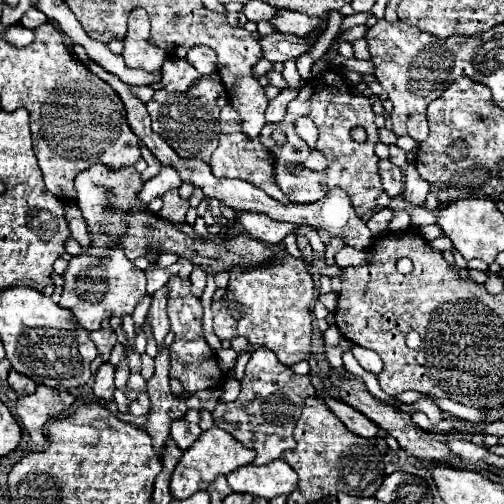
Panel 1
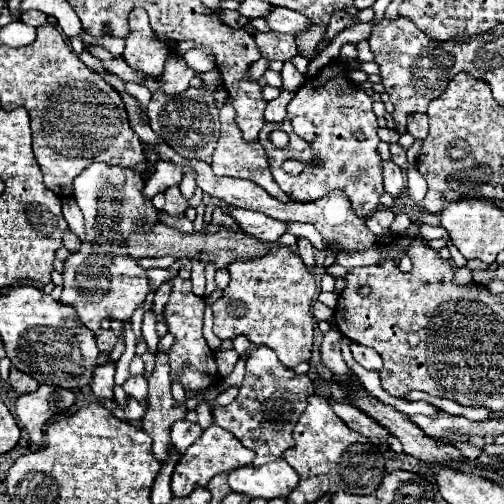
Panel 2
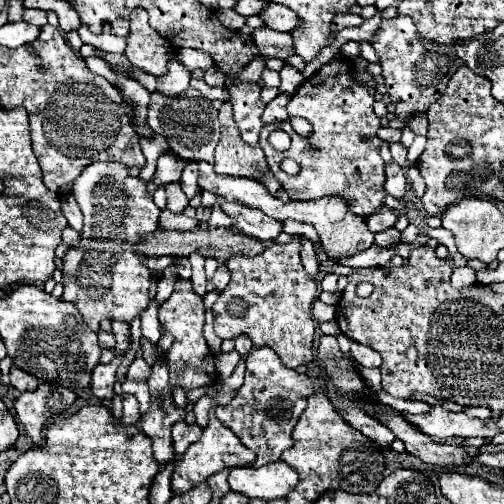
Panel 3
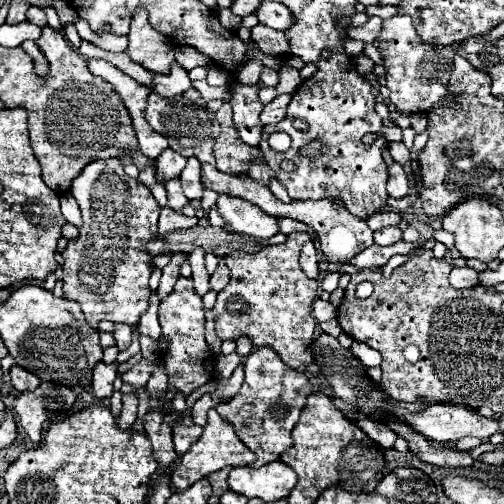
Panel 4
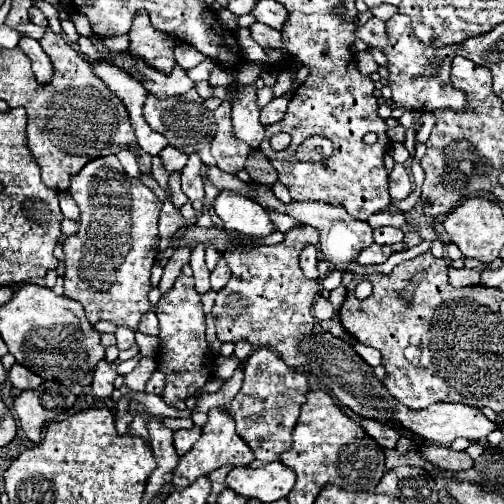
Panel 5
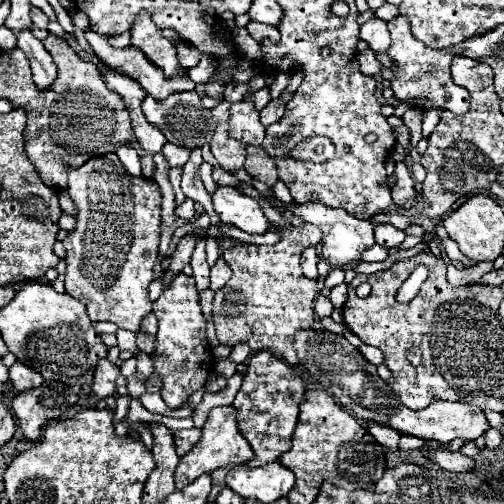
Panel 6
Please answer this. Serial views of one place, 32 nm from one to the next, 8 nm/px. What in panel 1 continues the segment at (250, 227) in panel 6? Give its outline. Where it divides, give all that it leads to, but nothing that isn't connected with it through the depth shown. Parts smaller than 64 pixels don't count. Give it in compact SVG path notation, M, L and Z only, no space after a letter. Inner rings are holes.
M238 212L238 220L242 222L244 230L266 244L282 244L282 240L288 234L294 234L294 230L298 228L296 224L284 224L284 222L276 222L264 214L252 214L252 212Z

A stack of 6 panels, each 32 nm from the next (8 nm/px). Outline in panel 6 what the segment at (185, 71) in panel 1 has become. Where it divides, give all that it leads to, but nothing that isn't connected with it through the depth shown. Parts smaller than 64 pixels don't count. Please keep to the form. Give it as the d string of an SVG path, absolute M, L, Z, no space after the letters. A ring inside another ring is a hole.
M86 30L86 38L88 38L90 46L94 48L94 52L98 54L98 58L106 66L116 68L118 72L134 78L136 82L142 84L142 88L150 96L156 96L158 100L164 100L164 96L170 96L172 92L194 90L194 86L196 86L182 72L176 72L176 76L166 78L164 72L160 72L160 68L156 68L154 64L150 64L144 58L144 54L140 50L136 50L134 46L112 48L108 44L108 36L96 34L94 30Z

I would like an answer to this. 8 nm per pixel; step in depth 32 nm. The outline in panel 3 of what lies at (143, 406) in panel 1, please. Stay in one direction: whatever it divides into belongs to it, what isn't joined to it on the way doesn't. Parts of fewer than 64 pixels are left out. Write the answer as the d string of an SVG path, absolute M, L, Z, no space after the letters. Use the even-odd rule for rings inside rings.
M126 396L124 398L124 416L122 416L122 422L124 424L138 424L142 412L140 412L140 406L138 406L138 400L134 396Z

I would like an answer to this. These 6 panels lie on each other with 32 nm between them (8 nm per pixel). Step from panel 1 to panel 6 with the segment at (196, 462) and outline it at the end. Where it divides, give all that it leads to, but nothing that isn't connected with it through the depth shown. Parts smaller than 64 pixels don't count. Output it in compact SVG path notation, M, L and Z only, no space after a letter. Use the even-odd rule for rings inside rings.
M220 406L220 408L212 408L210 414L208 414L208 420L202 428L202 436L198 440L198 444L186 454L180 458L180 464L174 472L174 482L176 482L176 488L184 488L188 486L190 482L194 482L198 476L206 474L206 472L212 472L216 468L222 468L222 466L228 466L228 464L246 464L248 460L252 460L254 452L250 448L250 444L246 442L246 438L240 434L238 426L236 426L236 410L232 406Z

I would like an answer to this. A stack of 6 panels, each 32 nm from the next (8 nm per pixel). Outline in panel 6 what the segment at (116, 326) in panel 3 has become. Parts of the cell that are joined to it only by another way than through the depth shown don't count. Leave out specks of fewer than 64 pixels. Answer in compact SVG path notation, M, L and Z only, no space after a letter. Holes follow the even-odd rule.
M118 330L116 332L116 338L118 338L118 348L120 350L136 350L136 336L128 330Z

